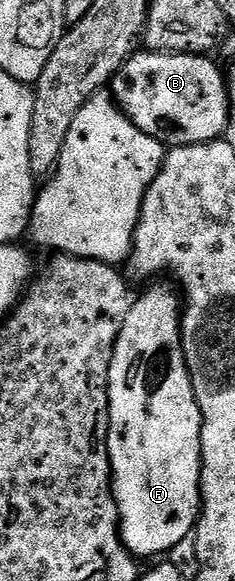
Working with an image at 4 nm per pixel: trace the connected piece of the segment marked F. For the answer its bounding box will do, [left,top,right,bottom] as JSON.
[108,287,202,556]

